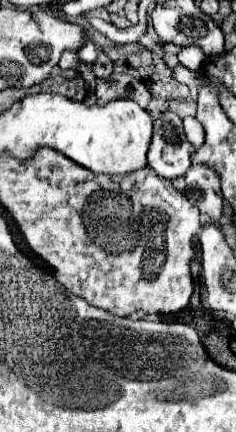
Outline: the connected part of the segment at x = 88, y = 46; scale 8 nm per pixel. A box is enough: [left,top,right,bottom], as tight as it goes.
[79,41,99,63]

